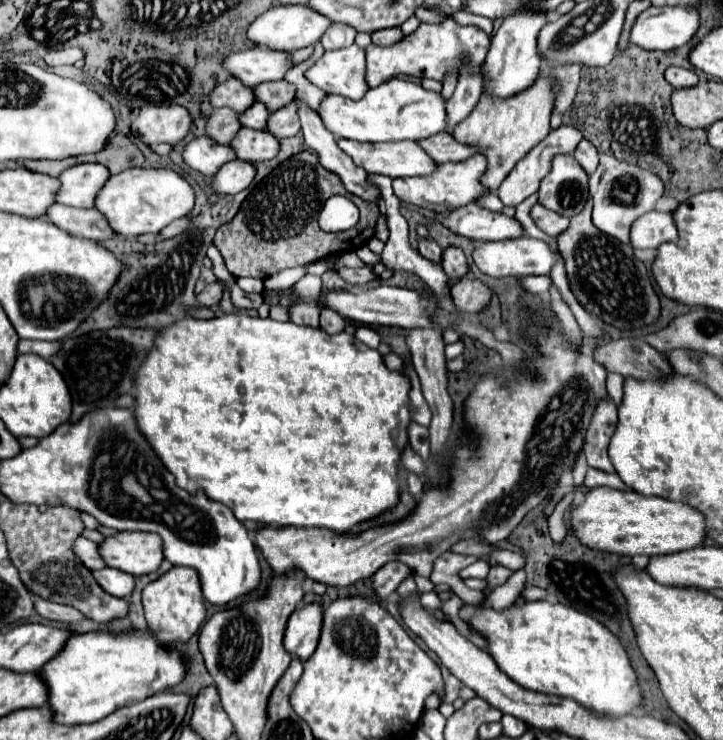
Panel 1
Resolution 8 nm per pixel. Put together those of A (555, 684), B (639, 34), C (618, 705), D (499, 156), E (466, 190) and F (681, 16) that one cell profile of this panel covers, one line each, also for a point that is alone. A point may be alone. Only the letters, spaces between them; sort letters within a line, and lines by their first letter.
A C
B F
D
E

